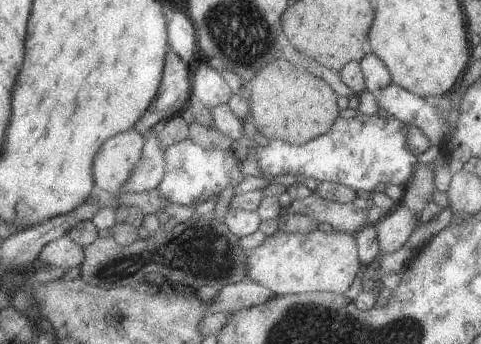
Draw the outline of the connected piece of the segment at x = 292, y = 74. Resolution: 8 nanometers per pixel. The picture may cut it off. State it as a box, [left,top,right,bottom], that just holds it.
[251,59,342,145]

